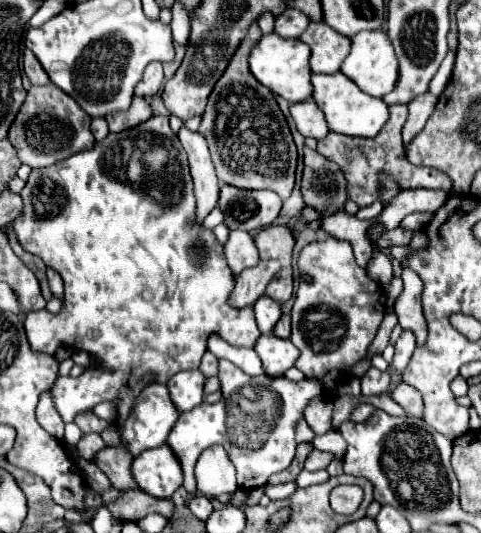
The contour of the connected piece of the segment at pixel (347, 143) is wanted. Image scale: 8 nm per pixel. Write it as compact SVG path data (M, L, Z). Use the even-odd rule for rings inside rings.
M391 106L391 118L375 138L353 138L353 136L329 132L325 138L319 140L317 152L329 158L331 162L337 162L343 168L343 174L347 176L347 194L357 206L363 208L377 200L379 170L387 170L387 174L391 174L397 182L407 182L411 178L415 178L415 182L421 182L425 178L425 184L429 184L429 188L443 188L443 190L451 188L449 176L443 174L441 170L417 168L411 166L411 162L405 158L403 144L401 144L401 128L405 124L405 118L407 118L407 106Z

